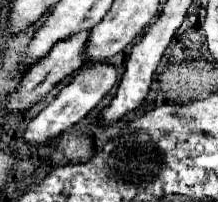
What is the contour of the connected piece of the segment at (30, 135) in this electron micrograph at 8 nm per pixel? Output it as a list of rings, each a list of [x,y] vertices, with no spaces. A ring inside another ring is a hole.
[[[91,61],[85,67],[81,67],[77,71],[77,75],[71,79],[71,83],[67,83],[57,97],[27,125],[23,139],[29,145],[39,145],[39,143],[47,143],[51,137],[63,133],[65,129],[69,129],[73,123],[77,123],[79,119],[83,119],[109,91],[111,87],[117,83],[117,67],[111,63],[103,63],[103,61]]]

